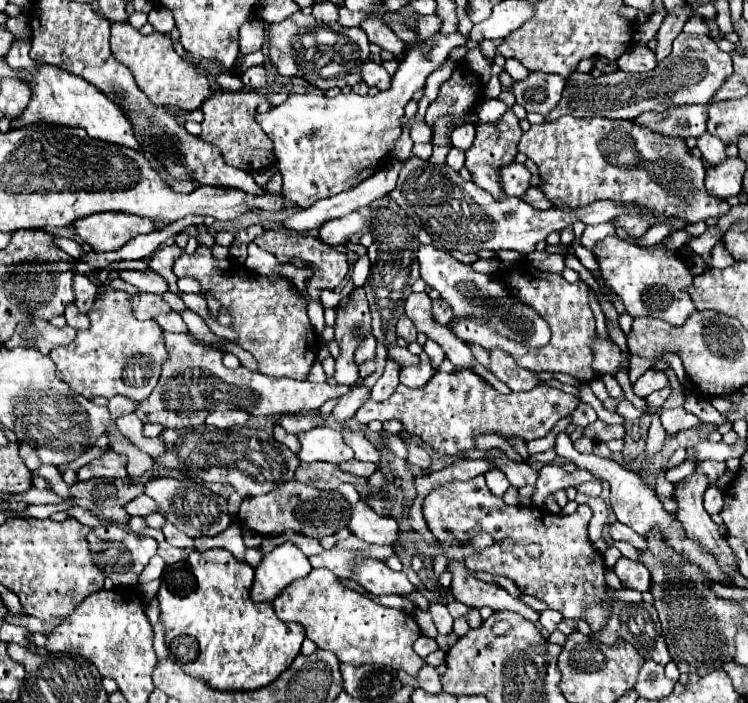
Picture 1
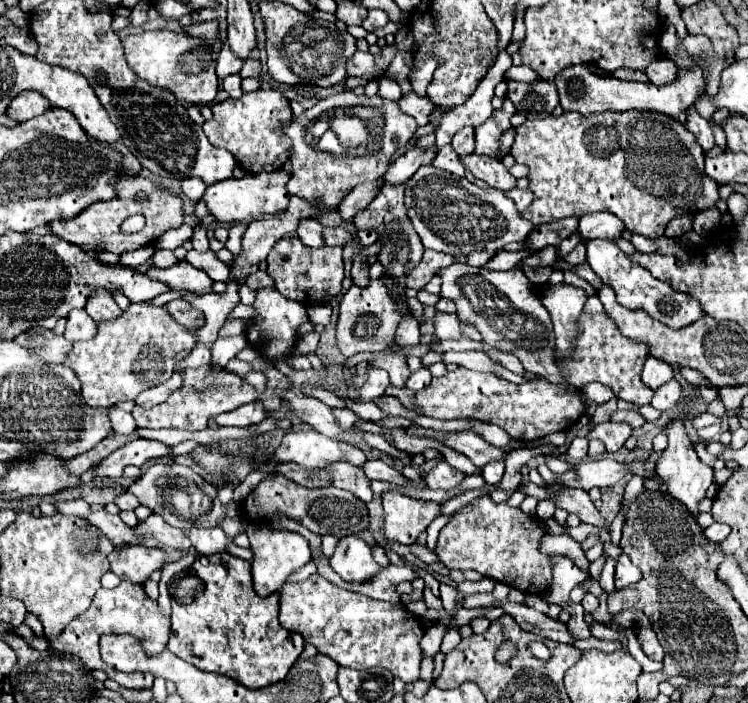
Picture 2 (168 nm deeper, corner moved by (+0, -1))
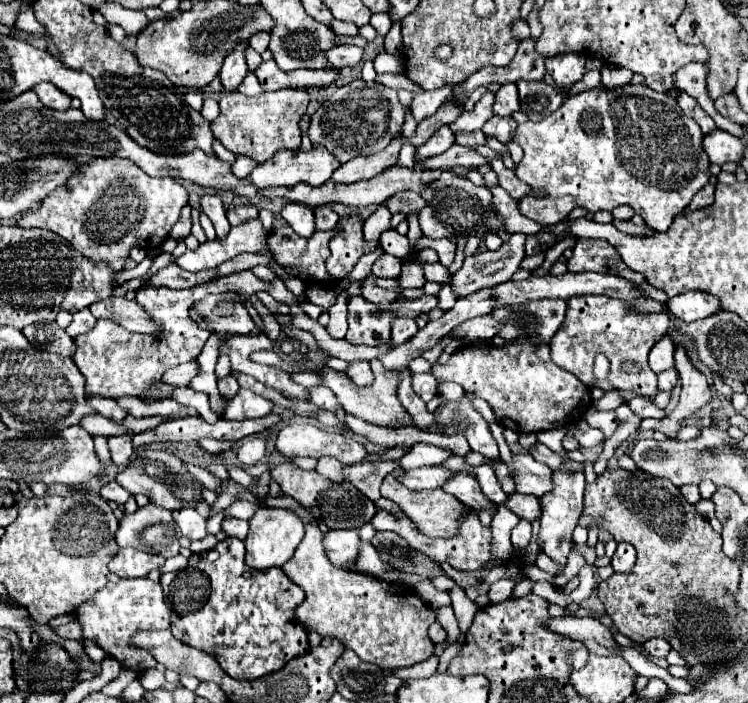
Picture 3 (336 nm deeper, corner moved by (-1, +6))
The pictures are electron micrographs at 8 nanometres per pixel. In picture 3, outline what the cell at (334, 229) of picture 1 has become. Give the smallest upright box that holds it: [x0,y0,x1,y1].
[280,203,314,237]

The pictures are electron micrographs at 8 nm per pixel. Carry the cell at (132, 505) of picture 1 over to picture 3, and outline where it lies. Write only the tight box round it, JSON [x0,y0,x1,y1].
[100,481,130,505]

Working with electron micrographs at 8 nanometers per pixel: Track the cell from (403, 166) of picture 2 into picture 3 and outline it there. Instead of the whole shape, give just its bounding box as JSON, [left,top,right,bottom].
[416,125,454,159]

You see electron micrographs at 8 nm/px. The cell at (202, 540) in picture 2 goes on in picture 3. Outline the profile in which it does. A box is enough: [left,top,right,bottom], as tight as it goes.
[172,507,208,541]

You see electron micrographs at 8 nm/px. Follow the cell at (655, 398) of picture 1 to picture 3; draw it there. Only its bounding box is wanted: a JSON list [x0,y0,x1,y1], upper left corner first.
[658,367,678,391]

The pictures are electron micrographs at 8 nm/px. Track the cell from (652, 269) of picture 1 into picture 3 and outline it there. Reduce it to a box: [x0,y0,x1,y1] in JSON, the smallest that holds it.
[666,291,722,323]

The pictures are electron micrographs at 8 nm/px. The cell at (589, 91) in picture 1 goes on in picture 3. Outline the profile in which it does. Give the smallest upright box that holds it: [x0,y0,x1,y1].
[546,53,586,87]

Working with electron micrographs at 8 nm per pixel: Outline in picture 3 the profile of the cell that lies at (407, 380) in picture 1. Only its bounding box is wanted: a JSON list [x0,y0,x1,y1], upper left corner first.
[412,373,438,401]

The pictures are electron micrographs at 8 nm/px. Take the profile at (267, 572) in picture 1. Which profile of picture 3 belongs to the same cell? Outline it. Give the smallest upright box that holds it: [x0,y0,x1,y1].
[244,505,304,569]

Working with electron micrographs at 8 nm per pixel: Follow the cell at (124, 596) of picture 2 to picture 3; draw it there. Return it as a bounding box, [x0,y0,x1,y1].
[76,577,172,673]

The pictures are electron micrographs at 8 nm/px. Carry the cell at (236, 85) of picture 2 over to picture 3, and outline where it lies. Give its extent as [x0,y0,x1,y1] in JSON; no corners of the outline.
[238,73,262,97]

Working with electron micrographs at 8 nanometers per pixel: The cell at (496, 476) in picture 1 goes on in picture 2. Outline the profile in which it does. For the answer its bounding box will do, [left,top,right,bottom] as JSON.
[483,462,505,484]

